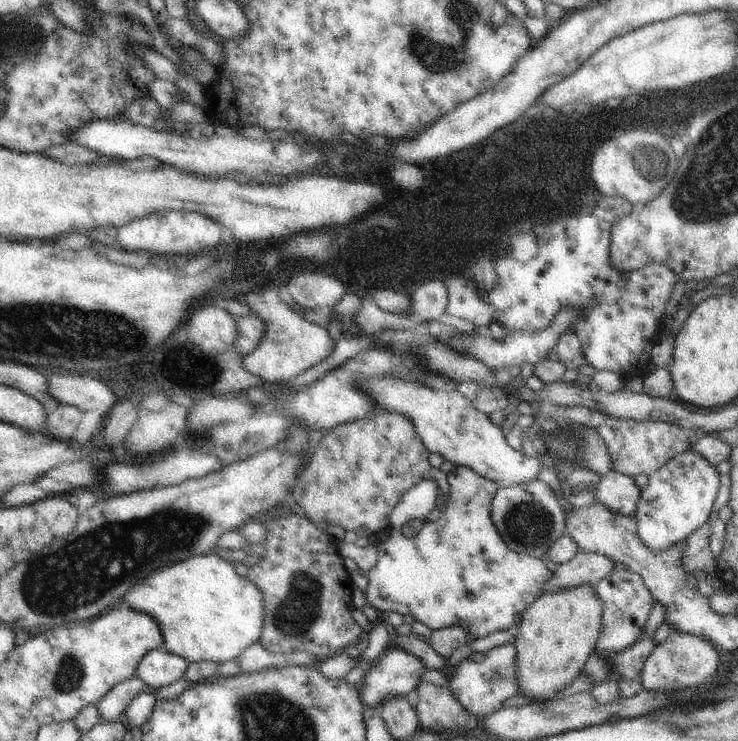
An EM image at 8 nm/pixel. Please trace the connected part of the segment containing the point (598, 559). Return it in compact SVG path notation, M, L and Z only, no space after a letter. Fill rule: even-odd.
M576 553L570 562L558 566L541 594L558 592L564 588L578 588L584 584L598 584L602 578L615 571L615 564L604 554Z

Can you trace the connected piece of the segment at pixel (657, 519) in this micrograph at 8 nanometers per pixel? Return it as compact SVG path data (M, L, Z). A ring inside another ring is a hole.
M692 448L681 452L678 456L672 458L668 464L664 464L660 470L656 470L652 476L649 476L646 488L640 490L638 508L636 508L635 514L638 538L652 552L668 550L678 542L686 541L688 536L708 522L712 510L714 510L712 507L716 501L716 496L718 496L719 489L720 473L712 462L708 462L704 456L700 456Z

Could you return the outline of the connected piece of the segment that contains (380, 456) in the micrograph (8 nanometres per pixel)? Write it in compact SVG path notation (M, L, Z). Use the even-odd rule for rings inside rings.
M378 411L339 424L314 442L309 463L291 493L307 519L319 529L341 526L352 538L369 538L388 529L394 507L412 486L427 477L432 477L438 492L448 495L447 474L430 464L430 453L412 420Z

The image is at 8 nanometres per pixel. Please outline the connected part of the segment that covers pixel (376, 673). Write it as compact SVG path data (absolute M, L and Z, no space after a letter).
M391 648L364 675L358 694L362 704L378 707L388 696L404 696L414 691L428 672L426 664L404 649Z

